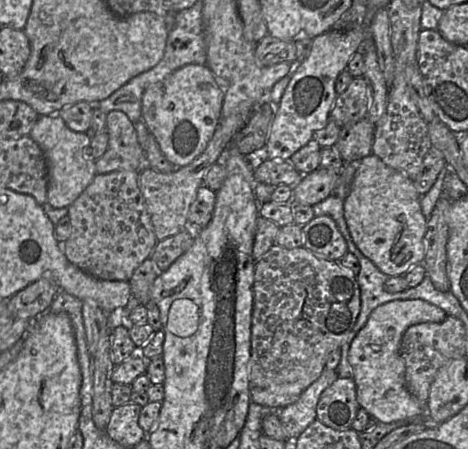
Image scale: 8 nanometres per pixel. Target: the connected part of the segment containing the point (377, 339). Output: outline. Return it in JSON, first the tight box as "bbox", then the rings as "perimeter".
{"bbox":[349,299,446,423],"perimeter":[[[422,299],[391,300],[377,306],[371,312],[349,349],[357,401],[369,415],[375,416],[379,421],[390,423],[422,415],[426,411],[427,402],[419,401],[406,387],[405,362],[400,354],[401,339],[411,325],[442,322],[446,316],[443,309]]]}

